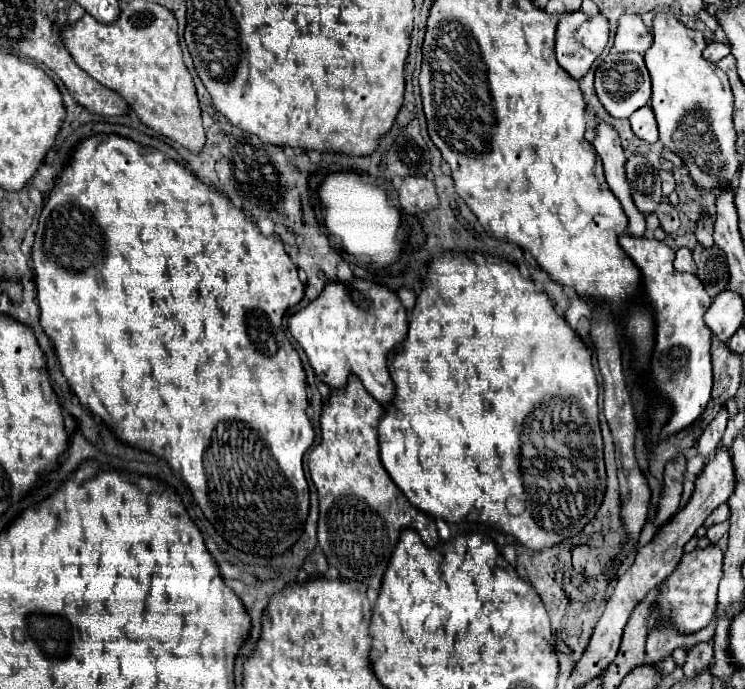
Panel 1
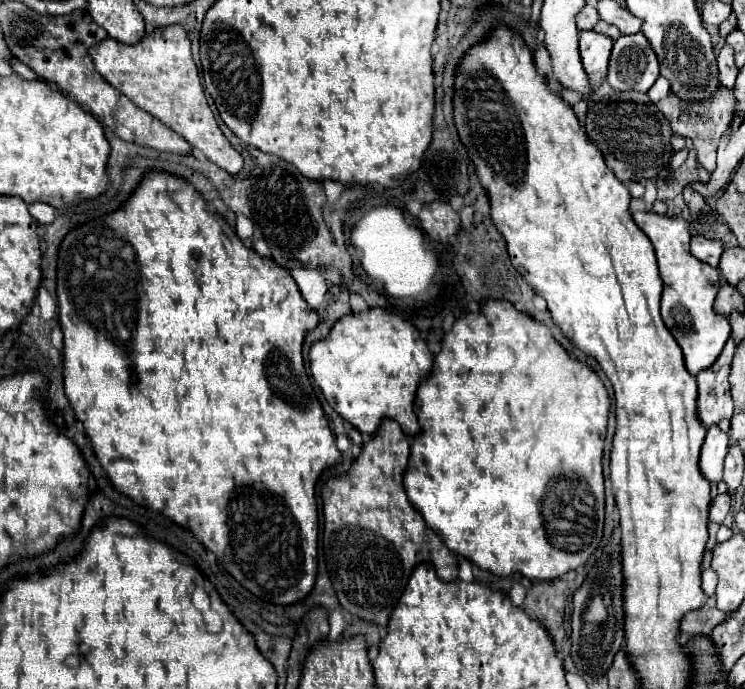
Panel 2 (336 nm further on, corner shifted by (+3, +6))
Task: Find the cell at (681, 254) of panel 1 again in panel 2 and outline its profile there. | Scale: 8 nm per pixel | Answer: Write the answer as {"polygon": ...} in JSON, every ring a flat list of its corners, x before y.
{"polygon":[[694,236,690,242,690,252,702,262,710,266,718,266,720,256,724,252,724,244,720,240,708,240,704,236]]}

